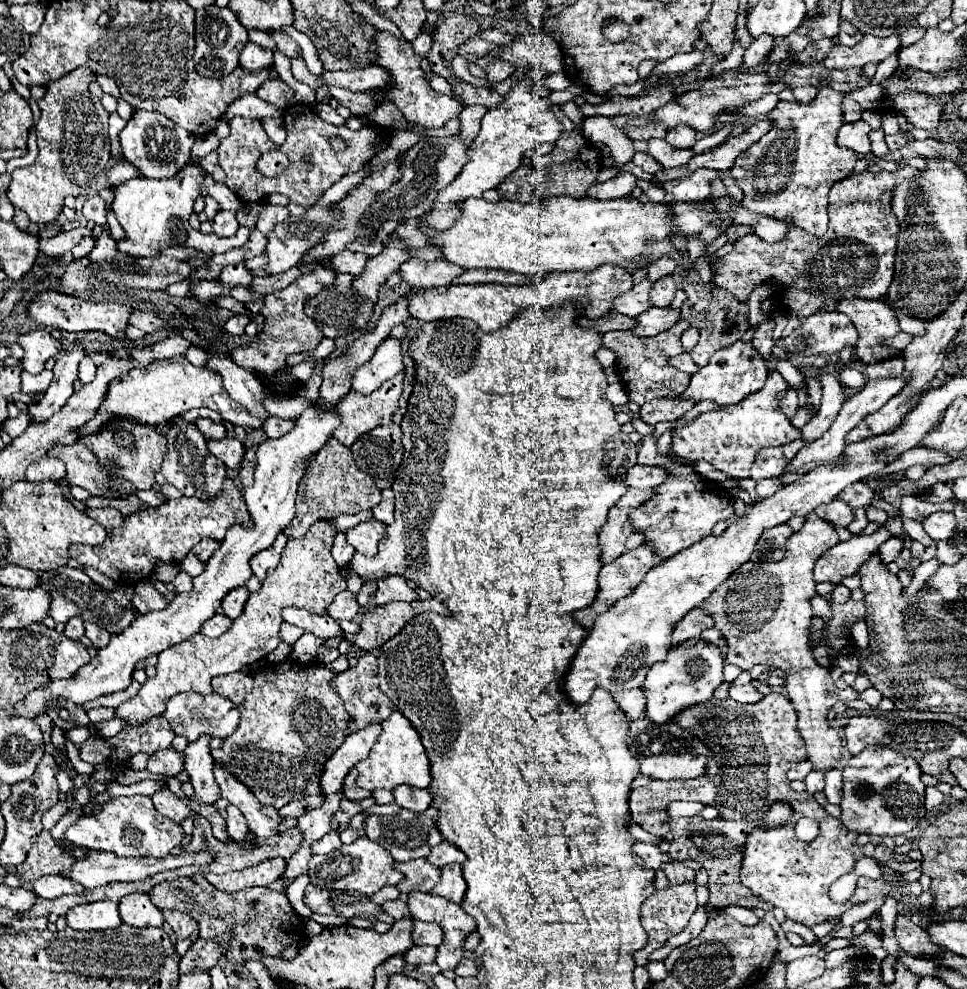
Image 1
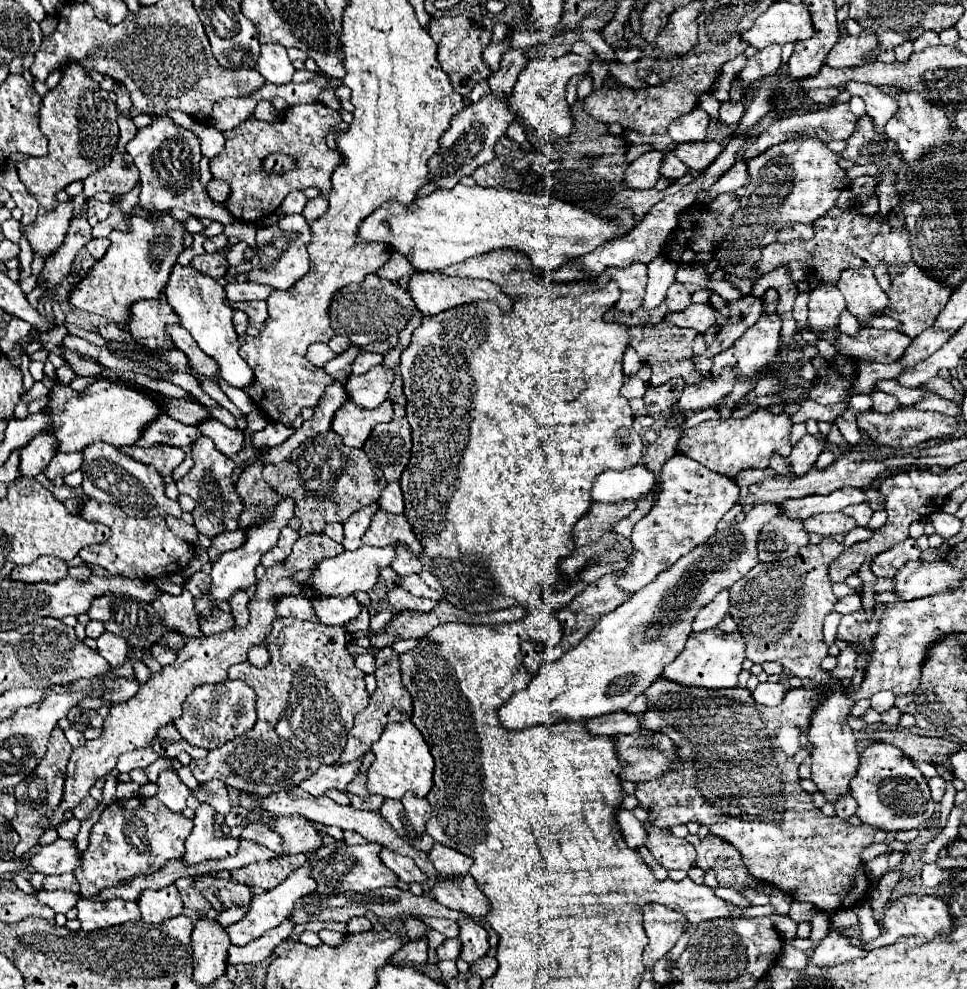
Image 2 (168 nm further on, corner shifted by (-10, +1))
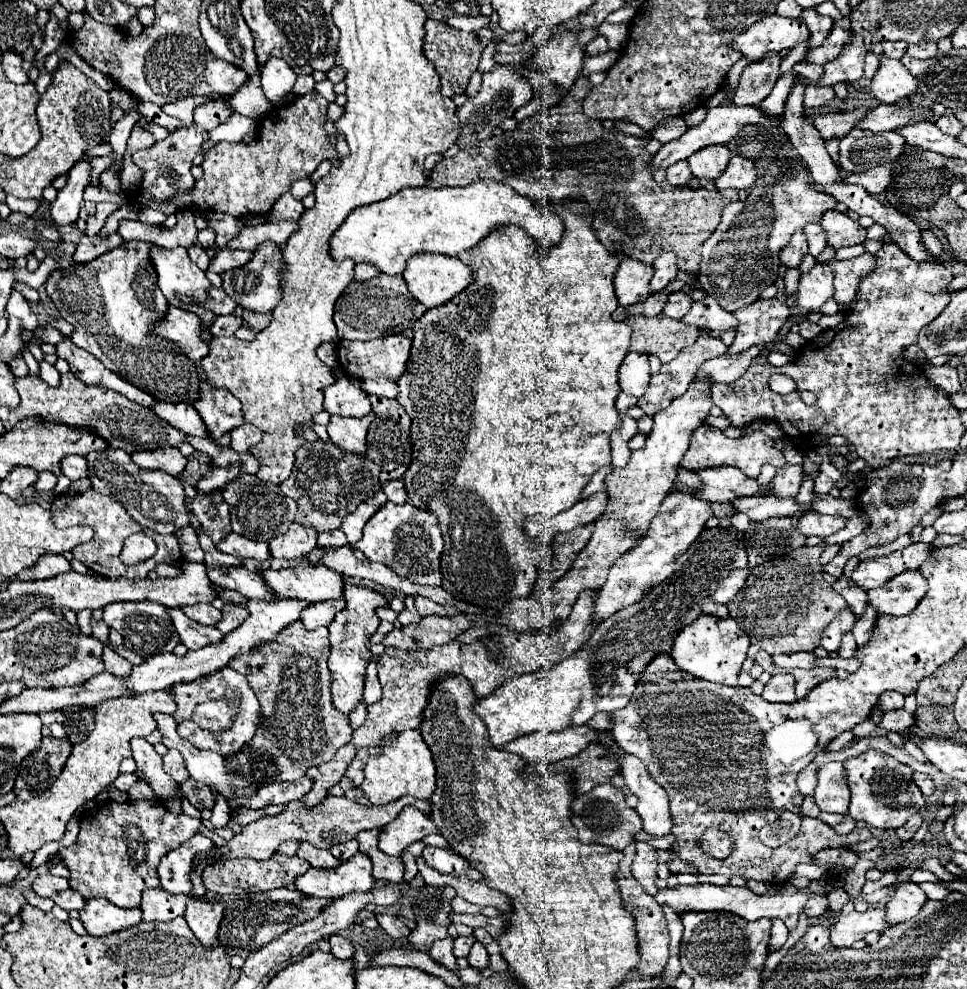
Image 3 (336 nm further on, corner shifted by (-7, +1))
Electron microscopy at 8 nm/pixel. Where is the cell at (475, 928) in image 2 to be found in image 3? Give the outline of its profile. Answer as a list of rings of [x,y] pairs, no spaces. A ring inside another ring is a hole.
[[[480,941],[472,947],[472,951],[468,955],[468,963],[472,967],[478,967],[478,969],[486,969],[488,967],[488,951]]]

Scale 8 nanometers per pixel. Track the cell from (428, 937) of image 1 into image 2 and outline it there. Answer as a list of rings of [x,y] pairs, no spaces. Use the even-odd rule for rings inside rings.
[[[407,917],[405,919],[405,931],[407,931],[407,937],[411,941],[417,941],[421,937],[427,935],[427,925],[421,921],[421,919],[415,919],[415,917]]]

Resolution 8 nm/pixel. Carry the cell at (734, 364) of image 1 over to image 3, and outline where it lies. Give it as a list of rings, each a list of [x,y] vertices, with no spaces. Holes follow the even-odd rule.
[[[758,299],[756,303],[734,313],[738,323],[736,339],[728,347],[728,353],[740,353],[752,345],[764,345],[772,341],[780,327],[792,315],[790,307],[782,301],[774,299]]]

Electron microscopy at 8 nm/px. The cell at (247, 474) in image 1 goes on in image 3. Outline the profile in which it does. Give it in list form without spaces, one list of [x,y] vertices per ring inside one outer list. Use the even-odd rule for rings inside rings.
[[[238,475],[224,487],[222,497],[230,505],[232,531],[252,541],[270,541],[286,533],[288,527],[294,523],[294,515],[298,511],[296,501],[286,497],[278,485],[264,483],[256,475]]]

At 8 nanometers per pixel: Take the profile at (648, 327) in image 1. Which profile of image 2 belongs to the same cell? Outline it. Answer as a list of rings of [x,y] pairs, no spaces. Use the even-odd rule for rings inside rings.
[[[691,303],[687,309],[677,311],[677,313],[667,313],[665,321],[677,325],[677,327],[693,327],[699,333],[703,333],[711,323],[715,323],[715,315],[709,303]]]

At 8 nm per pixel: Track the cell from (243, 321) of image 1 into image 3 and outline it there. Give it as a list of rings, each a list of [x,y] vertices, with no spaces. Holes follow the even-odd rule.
[[[236,307],[232,315],[224,315],[224,317],[214,319],[212,333],[214,333],[214,337],[218,337],[218,335],[234,335],[240,325],[242,325],[242,311],[240,311],[240,307]]]

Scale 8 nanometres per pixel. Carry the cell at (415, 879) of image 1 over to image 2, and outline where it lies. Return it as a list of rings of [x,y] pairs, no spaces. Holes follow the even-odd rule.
[[[383,847],[383,851],[381,851],[381,861],[401,879],[401,881],[405,881],[405,883],[419,883],[419,885],[425,885],[427,881],[429,881],[429,875],[427,873],[423,873],[415,863],[413,863],[413,859],[409,859],[409,857],[403,857],[403,855],[397,855],[397,853],[393,853],[393,851],[387,851],[385,847]]]

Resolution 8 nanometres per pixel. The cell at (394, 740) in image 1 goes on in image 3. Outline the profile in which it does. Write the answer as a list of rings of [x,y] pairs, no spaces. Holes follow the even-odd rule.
[[[408,729],[384,741],[386,745],[380,747],[382,755],[370,757],[370,761],[364,767],[364,781],[360,789],[364,791],[368,801],[372,805],[388,805],[404,795],[430,799],[436,789],[436,767],[434,767],[432,753],[420,735],[420,729]]]

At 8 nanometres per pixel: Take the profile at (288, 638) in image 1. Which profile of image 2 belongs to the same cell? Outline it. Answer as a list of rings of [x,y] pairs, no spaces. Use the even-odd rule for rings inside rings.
[[[277,617],[267,639],[271,663],[263,669],[255,669],[251,663],[239,663],[229,669],[229,679],[239,679],[255,691],[257,723],[247,733],[227,741],[223,747],[213,749],[205,759],[191,761],[189,769],[193,771],[195,779],[199,783],[221,779],[227,787],[255,787],[257,795],[271,795],[277,793],[279,787],[297,787],[303,779],[309,779],[323,763],[335,763],[343,753],[347,733],[353,727],[353,717],[369,703],[365,673],[353,665],[353,657],[345,651],[345,643],[345,627],[329,627],[293,617]]]

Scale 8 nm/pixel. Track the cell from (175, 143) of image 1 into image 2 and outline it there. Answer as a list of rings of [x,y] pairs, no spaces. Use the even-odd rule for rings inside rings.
[[[157,117],[149,127],[137,131],[137,135],[127,143],[127,153],[133,157],[139,173],[141,173],[141,195],[139,205],[149,211],[169,211],[169,209],[185,209],[195,217],[209,217],[211,221],[221,221],[223,225],[231,225],[233,215],[209,199],[205,189],[199,183],[199,139],[175,125],[169,117]]]

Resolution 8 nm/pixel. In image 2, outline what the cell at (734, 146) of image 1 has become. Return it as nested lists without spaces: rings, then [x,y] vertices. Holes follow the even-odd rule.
[[[839,103],[835,107],[829,107],[829,109],[821,109],[821,111],[813,111],[813,113],[797,113],[797,115],[783,115],[781,119],[775,119],[761,135],[757,135],[753,141],[751,141],[751,147],[747,151],[743,151],[743,157],[755,157],[759,153],[763,153],[769,145],[773,143],[781,143],[781,141],[787,141],[787,139],[793,139],[793,137],[799,137],[799,135],[819,135],[821,139],[827,139],[827,141],[833,141],[833,139],[847,139],[853,129],[855,129],[855,121],[857,117],[849,111],[849,103]]]

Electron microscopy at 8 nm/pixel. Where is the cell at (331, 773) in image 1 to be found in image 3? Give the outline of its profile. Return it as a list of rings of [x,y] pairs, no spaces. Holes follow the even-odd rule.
[[[302,777],[292,783],[278,781],[278,783],[258,787],[254,795],[230,797],[226,799],[230,807],[230,817],[234,817],[234,813],[238,813],[240,809],[264,809],[268,805],[288,805],[290,801],[302,799],[310,791],[310,787],[312,787],[312,781]]]

